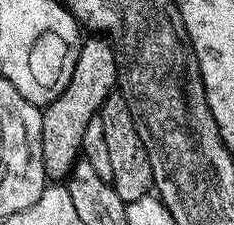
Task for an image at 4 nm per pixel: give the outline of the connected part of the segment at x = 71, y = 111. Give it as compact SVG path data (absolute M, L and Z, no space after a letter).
M90 36L78 47L76 68L68 88L56 96L42 110L42 159L47 179L65 180L69 178L72 168L78 162L82 149L82 137L88 128L88 120L99 115L104 100L118 84L118 65L116 55L109 41L102 36Z

